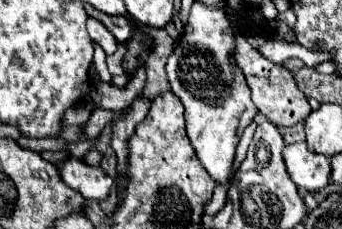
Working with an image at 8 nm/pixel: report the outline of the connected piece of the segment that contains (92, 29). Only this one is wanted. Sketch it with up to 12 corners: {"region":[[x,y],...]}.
{"region":[[87,19],[87,33],[107,55],[115,53],[117,41],[97,19]]}

